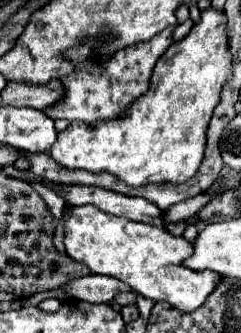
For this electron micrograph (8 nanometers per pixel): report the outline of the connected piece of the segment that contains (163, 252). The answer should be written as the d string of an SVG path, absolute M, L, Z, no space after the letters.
M67 205L65 209L69 211L69 217L63 223L67 255L85 263L91 273L115 277L153 301L163 299L181 311L195 311L221 279L221 275L215 275L213 271L187 271L181 263L191 255L191 243L183 237L173 237L167 229L109 215L95 205Z

